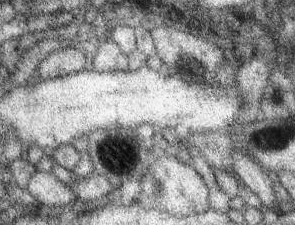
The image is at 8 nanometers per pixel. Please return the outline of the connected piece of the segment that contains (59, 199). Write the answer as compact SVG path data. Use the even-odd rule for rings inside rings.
M35 171L24 188L40 205L60 207L75 198L74 192L57 180L51 171Z

